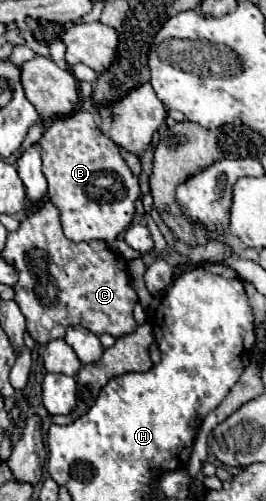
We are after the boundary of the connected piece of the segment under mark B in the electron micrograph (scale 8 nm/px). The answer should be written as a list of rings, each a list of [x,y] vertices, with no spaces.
[[[80,109],[58,117],[46,127],[38,145],[42,147],[42,173],[48,181],[48,201],[60,211],[64,235],[76,243],[112,243],[130,225],[140,187],[138,177],[130,173],[118,147],[98,131],[96,117]]]

